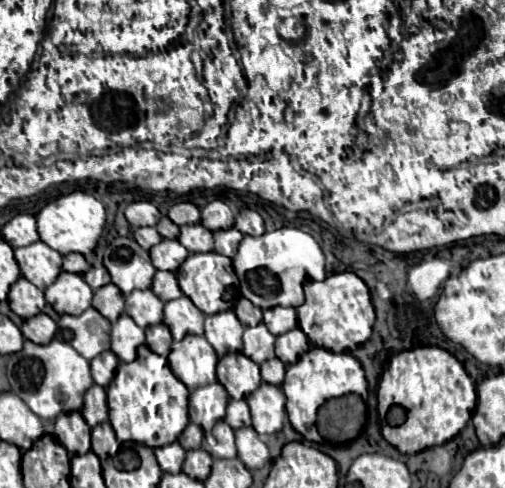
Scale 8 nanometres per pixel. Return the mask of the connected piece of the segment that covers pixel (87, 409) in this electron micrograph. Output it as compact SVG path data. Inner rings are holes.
M93 384L87 392L85 392L85 404L81 408L81 414L85 418L85 422L93 428L101 422L107 420L107 394L103 386Z

